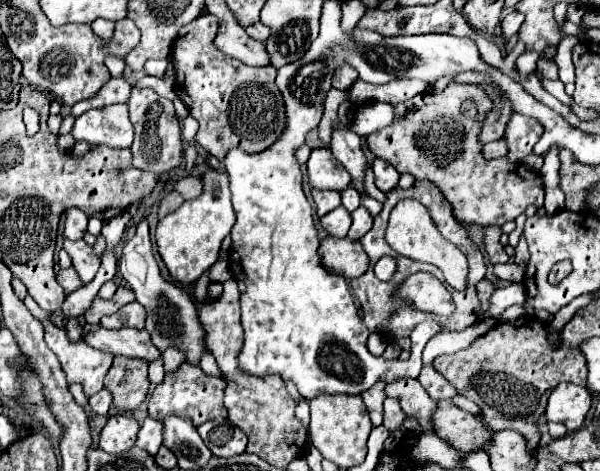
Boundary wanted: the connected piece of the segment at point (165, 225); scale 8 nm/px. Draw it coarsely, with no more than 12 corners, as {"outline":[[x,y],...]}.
{"outline":[[229,176],[161,218],[157,250],[173,282],[195,284],[231,232]]}

